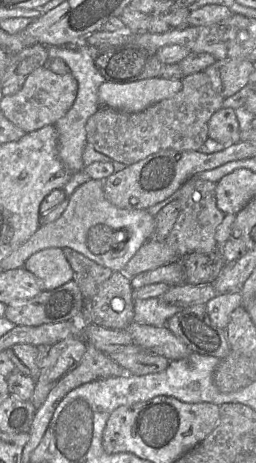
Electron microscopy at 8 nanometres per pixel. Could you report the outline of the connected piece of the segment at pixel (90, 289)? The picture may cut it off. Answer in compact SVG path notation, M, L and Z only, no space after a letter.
M63 248L62 251L73 270L72 280L80 288L84 299L94 295L98 286L113 273L111 269L97 264L71 248Z

